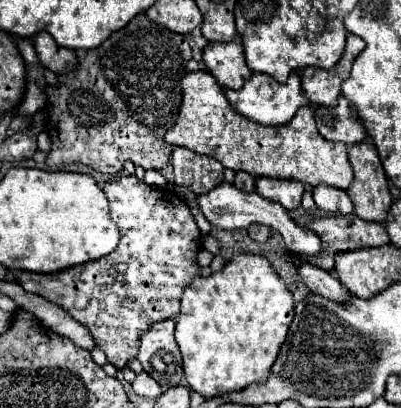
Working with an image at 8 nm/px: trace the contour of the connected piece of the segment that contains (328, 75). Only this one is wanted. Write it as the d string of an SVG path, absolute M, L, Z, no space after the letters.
M348 33L346 49L342 59L332 69L318 69L318 67L306 67L300 71L302 79L302 91L312 103L320 105L336 105L336 99L340 95L340 85L344 79L348 79L352 61L356 55L366 47L366 43L358 37Z

